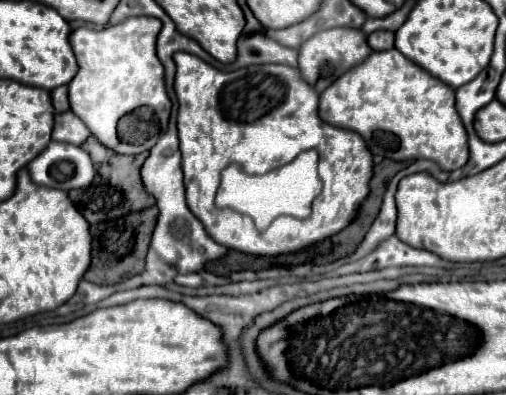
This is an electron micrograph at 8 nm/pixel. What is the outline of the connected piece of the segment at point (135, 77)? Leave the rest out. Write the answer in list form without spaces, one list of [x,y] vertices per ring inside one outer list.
[[[131,17],[131,19],[125,19],[121,25],[109,25],[103,29],[81,27],[71,33],[71,45],[79,63],[79,73],[69,83],[71,111],[89,127],[89,131],[105,147],[123,155],[137,155],[151,149],[149,145],[129,145],[121,141],[125,139],[125,129],[127,129],[125,123],[141,123],[139,107],[145,105],[157,113],[157,119],[159,119],[157,135],[167,131],[171,101],[165,91],[163,65],[155,53],[155,39],[159,31],[161,31],[159,19]]]

